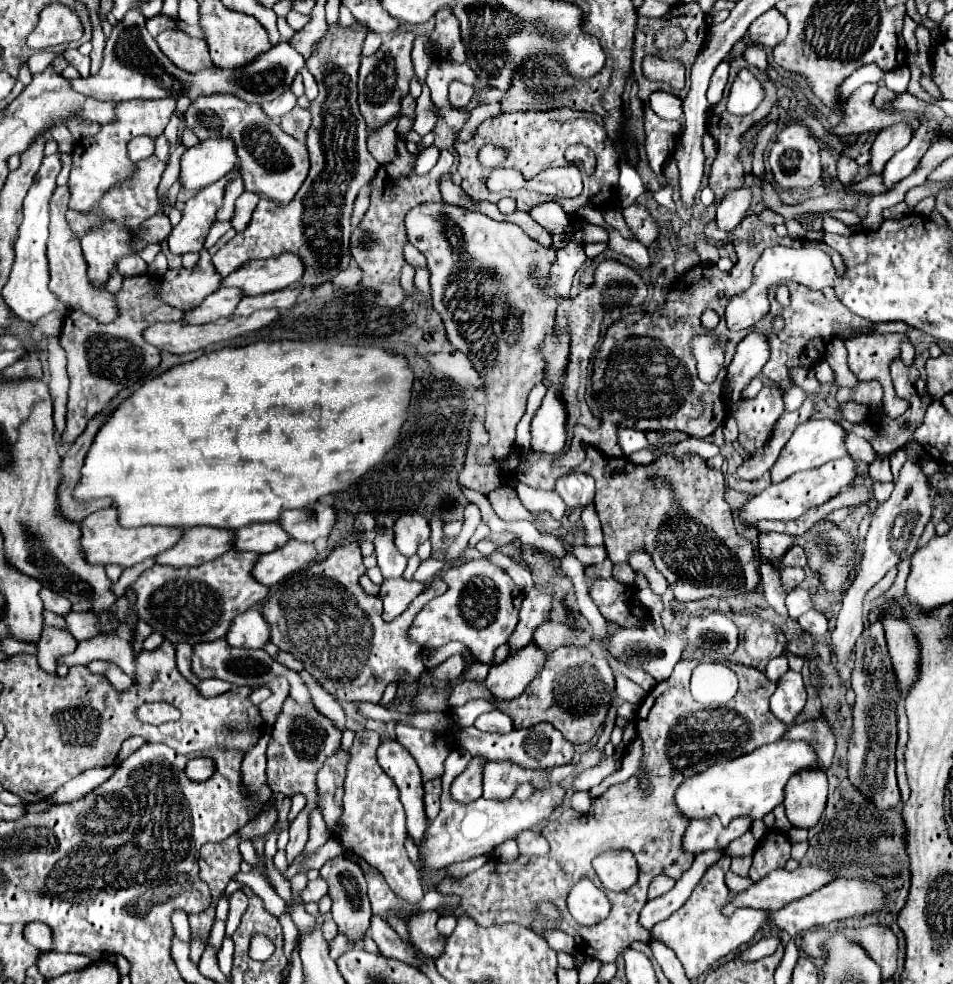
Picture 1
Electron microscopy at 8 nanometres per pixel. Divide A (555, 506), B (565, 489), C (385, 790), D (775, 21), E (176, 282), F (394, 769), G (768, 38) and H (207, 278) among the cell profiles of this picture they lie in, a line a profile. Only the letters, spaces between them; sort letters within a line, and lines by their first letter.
A
B
C
D G
E H
F

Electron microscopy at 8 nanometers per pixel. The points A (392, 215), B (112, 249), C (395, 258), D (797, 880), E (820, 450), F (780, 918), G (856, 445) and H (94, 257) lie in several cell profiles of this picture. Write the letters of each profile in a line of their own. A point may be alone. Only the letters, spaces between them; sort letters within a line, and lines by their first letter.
A C
B H
D
E
F
G

